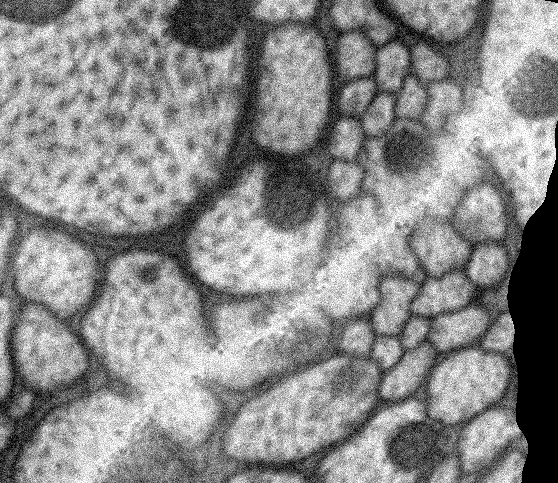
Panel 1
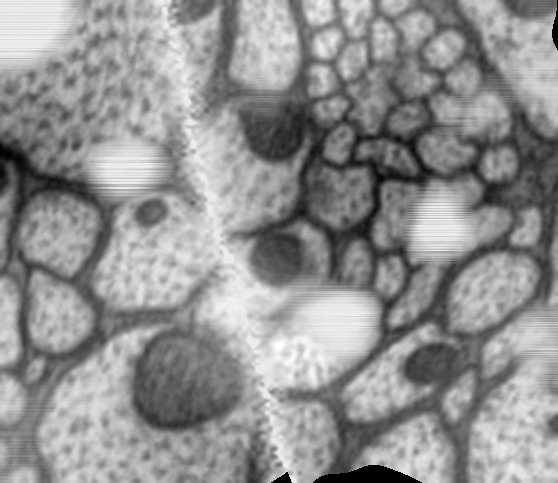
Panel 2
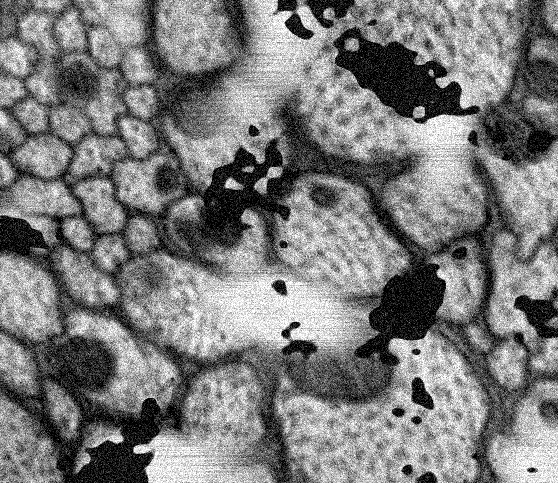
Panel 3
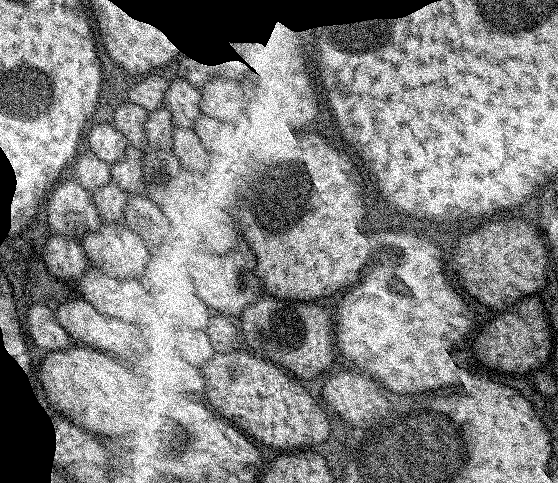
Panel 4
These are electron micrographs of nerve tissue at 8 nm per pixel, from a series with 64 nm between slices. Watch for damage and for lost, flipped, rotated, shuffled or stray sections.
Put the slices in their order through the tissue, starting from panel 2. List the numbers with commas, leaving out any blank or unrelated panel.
2, 4, 3, 1

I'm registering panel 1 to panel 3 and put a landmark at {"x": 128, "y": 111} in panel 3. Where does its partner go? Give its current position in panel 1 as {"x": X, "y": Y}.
{"x": 360, "y": 187}

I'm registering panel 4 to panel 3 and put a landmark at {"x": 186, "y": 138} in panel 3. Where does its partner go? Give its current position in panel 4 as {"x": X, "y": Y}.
{"x": 264, "y": 236}

